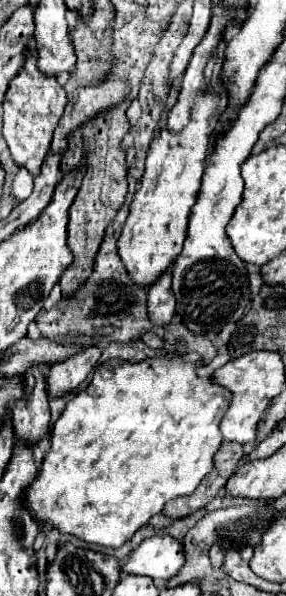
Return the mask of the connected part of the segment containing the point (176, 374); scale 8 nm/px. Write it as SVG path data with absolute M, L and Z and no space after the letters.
M169 354L153 356L153 358L147 358L147 360L141 360L141 362L127 362L127 360L101 362L95 368L95 374L93 374L93 380L89 382L89 386L85 390L81 390L79 394L75 394L67 402L67 408L63 410L63 414L55 422L53 434L51 434L51 450L43 460L43 470L35 478L35 484L31 484L27 488L25 504L31 510L31 514L35 516L35 520L39 520L41 524L51 522L59 532L73 534L79 540L85 540L85 542L91 542L91 544L99 544L99 546L107 546L107 548L119 548L139 528L147 526L151 516L159 514L169 500L175 500L175 498L181 498L181 496L189 496L199 486L199 482L209 472L213 472L213 468L215 468L215 452L223 444L223 434L219 432L219 422L223 420L223 416L225 416L225 412L227 412L227 408L231 404L231 394L227 392L227 388L215 384L213 376L199 376L197 374L199 366L203 366L203 364L205 364L203 360L189 362L189 360L183 360L181 356L173 356L171 358Z

